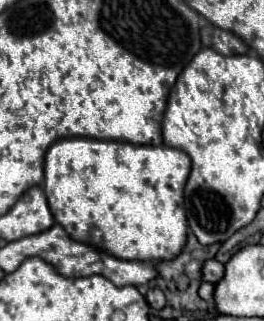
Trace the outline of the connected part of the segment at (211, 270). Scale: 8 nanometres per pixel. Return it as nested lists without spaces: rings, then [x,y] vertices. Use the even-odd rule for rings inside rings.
[[[208,260],[202,268],[204,272],[204,282],[220,282],[224,278],[224,264],[218,260]]]

